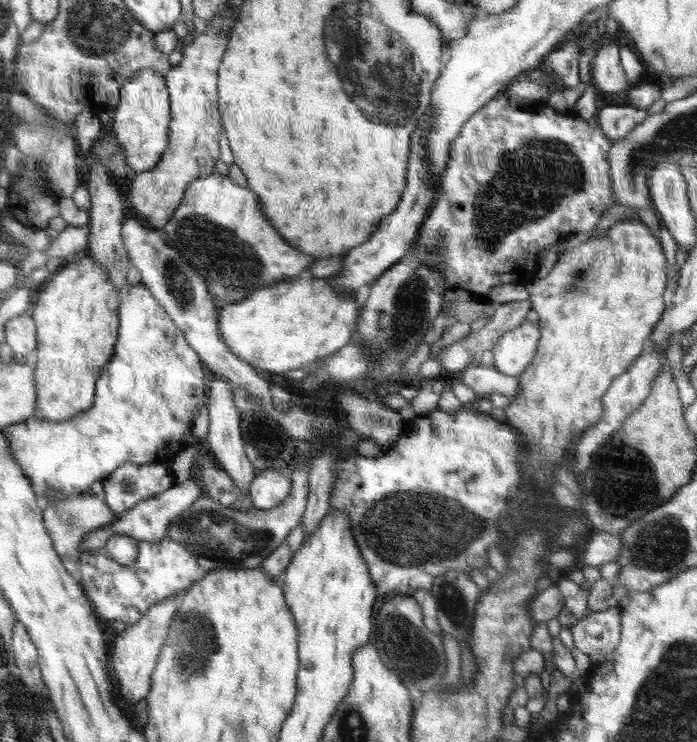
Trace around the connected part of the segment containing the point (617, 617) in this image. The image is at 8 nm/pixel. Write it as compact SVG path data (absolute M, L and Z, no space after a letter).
M616 605L593 611L571 628L574 646L584 654L608 655L615 652L621 635L621 612Z

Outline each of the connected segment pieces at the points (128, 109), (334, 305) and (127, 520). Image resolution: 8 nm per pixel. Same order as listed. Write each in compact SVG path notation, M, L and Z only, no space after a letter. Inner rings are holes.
M142 69L134 73L119 90L119 103L114 109L111 124L105 126L121 144L131 174L141 173L157 165L169 141L170 95L166 79L154 69Z
M303 275L254 290L244 300L223 306L218 313L217 323L221 339L232 354L254 368L282 374L296 368L307 368L319 358L332 356L337 350L355 340L360 310L355 296L340 298L335 288L328 282L328 278Z
M190 478L186 482L173 484L168 490L162 492L158 496L154 496L135 504L126 513L120 515L112 525L102 527L87 535L81 547L81 553L86 551L92 552L93 550L102 548L110 538L117 536L128 536L134 538L134 541L141 543L144 542L160 542L162 538L168 537L168 528L172 526L172 520L182 514L185 508L191 507L196 499L199 499L203 494L201 488L201 480L198 478Z

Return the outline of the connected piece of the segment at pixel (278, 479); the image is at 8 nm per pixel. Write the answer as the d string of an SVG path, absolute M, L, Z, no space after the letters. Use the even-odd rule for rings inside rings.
M275 469L257 474L249 484L249 498L253 508L268 510L278 506L291 491L288 471Z

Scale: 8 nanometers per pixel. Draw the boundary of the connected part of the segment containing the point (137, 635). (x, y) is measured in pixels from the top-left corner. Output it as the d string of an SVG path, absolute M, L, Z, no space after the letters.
M184 589L178 596L166 597L159 603L152 605L138 622L127 625L125 631L116 636L108 670L110 670L110 676L118 680L116 688L124 700L137 704L149 694L150 679L152 679L152 673L157 665L162 645L167 639L171 622L177 614L180 597L186 591L187 589Z

